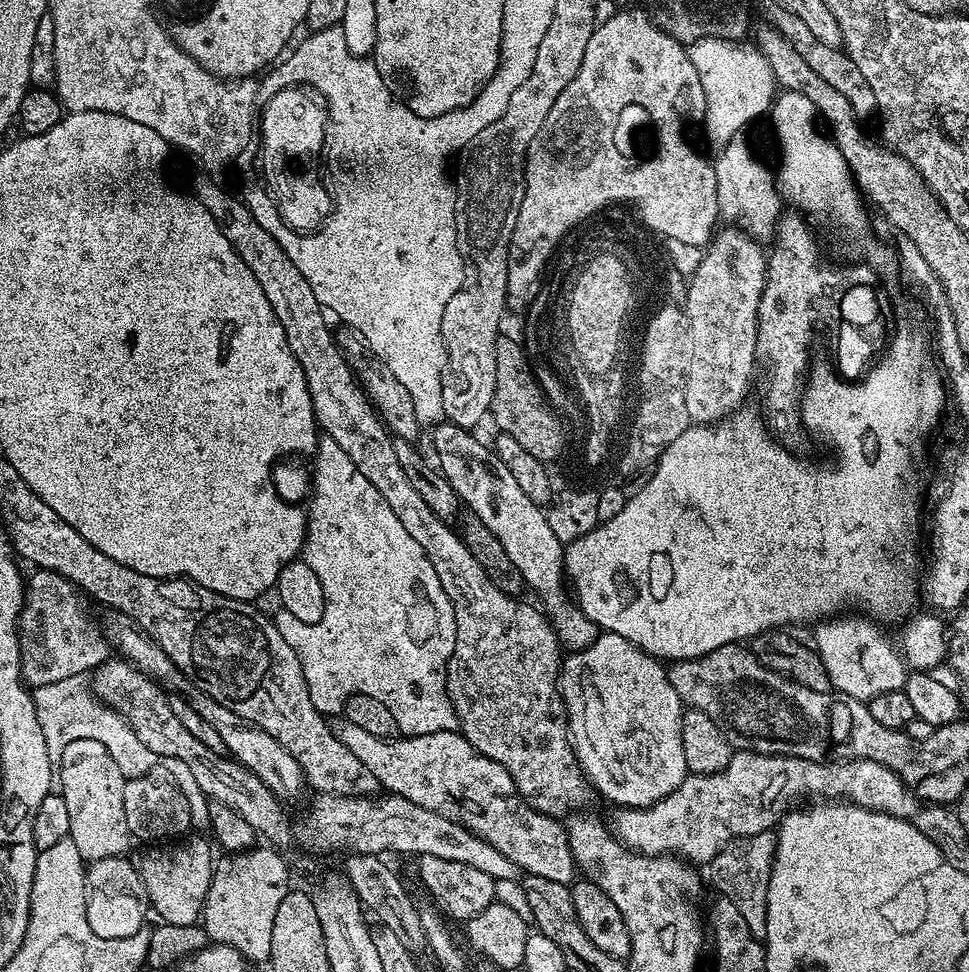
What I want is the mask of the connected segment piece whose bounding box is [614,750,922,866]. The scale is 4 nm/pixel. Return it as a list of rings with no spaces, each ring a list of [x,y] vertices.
[[[733,751],[730,762],[722,770],[718,770],[714,774],[698,774],[693,776],[689,774],[678,786],[678,790],[674,790],[665,800],[660,800],[656,804],[652,804],[649,808],[626,808],[621,807],[620,812],[616,816],[616,828],[614,824],[614,832],[617,837],[631,851],[641,852],[644,856],[667,856],[669,854],[679,854],[683,859],[691,862],[693,865],[707,865],[714,857],[720,853],[729,842],[737,840],[743,836],[753,836],[759,832],[767,832],[775,829],[782,819],[782,813],[789,807],[787,806],[791,800],[796,800],[799,796],[816,796],[812,798],[839,798],[841,801],[849,804],[857,804],[863,808],[869,808],[875,812],[885,812],[894,818],[902,818],[903,820],[912,820],[916,813],[920,811],[922,802],[914,793],[912,788],[906,786],[906,782],[902,782],[902,778],[898,778],[898,774],[894,774],[894,770],[890,770],[886,766],[882,766],[882,762],[874,762],[873,760],[838,760],[829,762],[827,760],[807,760],[806,758],[798,758],[797,756],[771,756],[770,754],[758,754],[757,752],[741,752]]]

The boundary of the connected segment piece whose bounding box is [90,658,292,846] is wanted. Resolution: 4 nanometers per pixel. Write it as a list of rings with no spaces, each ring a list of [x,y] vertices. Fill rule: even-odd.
[[[110,658],[91,673],[92,693],[110,710],[114,710],[134,730],[138,742],[146,746],[157,758],[165,761],[180,760],[194,774],[194,782],[204,791],[205,797],[222,803],[242,816],[253,827],[257,837],[265,836],[272,846],[288,844],[292,840],[292,824],[284,813],[285,806],[276,793],[267,788],[244,768],[239,761],[224,752],[210,750],[202,746],[186,726],[178,719],[178,714],[170,710],[169,693],[155,680],[124,658]]]

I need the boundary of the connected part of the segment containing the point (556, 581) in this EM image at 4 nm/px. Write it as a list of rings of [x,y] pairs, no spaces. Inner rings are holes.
[[[440,422],[433,428],[436,429],[432,432],[432,448],[440,459],[440,471],[459,494],[461,505],[471,515],[477,516],[488,527],[490,534],[498,538],[498,542],[502,542],[506,555],[514,561],[518,570],[522,570],[525,585],[540,595],[539,603],[550,617],[561,645],[568,650],[583,650],[591,646],[596,641],[598,629],[590,618],[586,618],[584,611],[573,603],[566,588],[564,593],[560,585],[566,580],[565,545],[551,530],[545,509],[526,496],[506,463],[497,459],[489,445],[487,448],[478,437],[472,436],[476,434],[451,422]]]

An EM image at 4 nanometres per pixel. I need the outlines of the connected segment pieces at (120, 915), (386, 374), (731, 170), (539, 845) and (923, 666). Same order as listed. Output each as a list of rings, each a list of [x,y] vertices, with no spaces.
[[[106,856],[93,861],[85,869],[86,918],[95,936],[107,941],[133,937],[143,931],[144,918],[148,915],[147,900],[140,896],[144,883],[139,869],[128,859],[126,856]]]
[[[344,327],[348,328],[342,329],[341,332],[337,331],[334,339],[340,345],[340,350],[347,358],[352,371],[355,372],[357,380],[360,381],[360,387],[363,388],[369,400],[378,409],[388,431],[392,433],[393,437],[402,440],[409,442],[419,441],[422,422],[414,410],[414,398],[410,394],[408,385],[398,382],[395,372],[392,371],[391,364],[388,363],[387,359],[377,355],[374,348],[374,353],[372,353],[371,346],[352,329],[355,327]]]
[[[747,131],[734,134],[725,148],[715,153],[714,167],[718,182],[718,206],[721,217],[747,232],[753,240],[768,242],[776,235],[776,226],[782,215],[782,197],[778,176],[752,153]]]
[[[344,722],[341,725],[341,728],[338,728],[340,741],[346,746],[346,750],[350,750],[350,754],[354,754],[354,758],[358,758],[358,762],[362,762],[362,766],[370,769],[374,778],[378,778],[381,789],[410,802],[418,802],[418,806],[426,806],[427,809],[440,812],[451,820],[457,820],[462,826],[497,847],[502,854],[506,854],[506,858],[510,858],[510,862],[514,862],[521,873],[538,878],[551,878],[553,882],[567,885],[573,883],[578,865],[570,850],[567,827],[557,817],[548,816],[545,812],[530,807],[520,797],[514,778],[510,778],[506,769],[498,766],[498,762],[486,758],[486,754],[474,750],[474,746],[470,746],[470,742],[460,735],[459,731],[383,740],[374,738],[374,734],[353,724]]]
[[[840,614],[817,623],[813,627],[817,628],[813,630],[813,641],[811,640],[828,675],[829,685],[841,696],[867,702],[878,694],[903,689],[908,683],[910,669],[931,670],[945,663],[948,655],[948,636],[946,624],[939,620],[939,615],[913,615],[913,620],[905,626],[900,648],[908,659],[909,668],[904,665],[903,654],[892,645],[891,638],[876,625],[879,623],[875,619],[864,614],[848,615]]]

